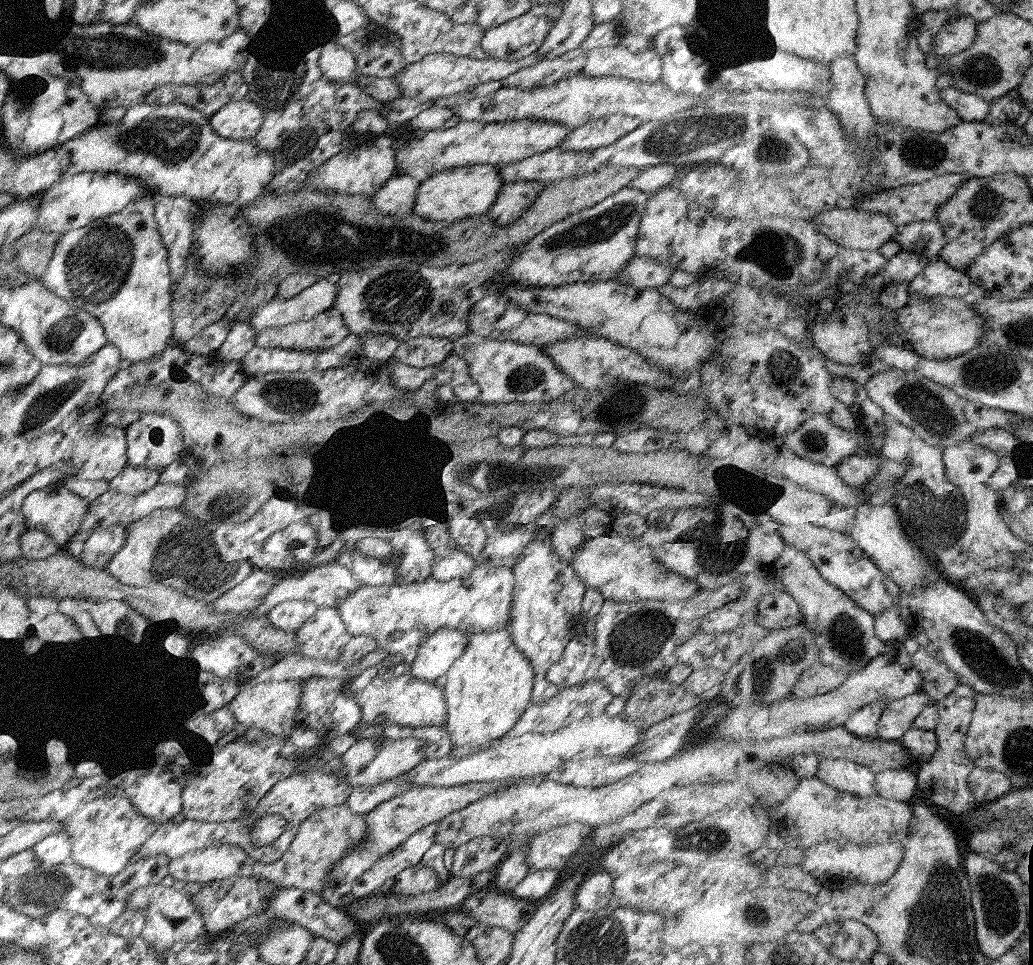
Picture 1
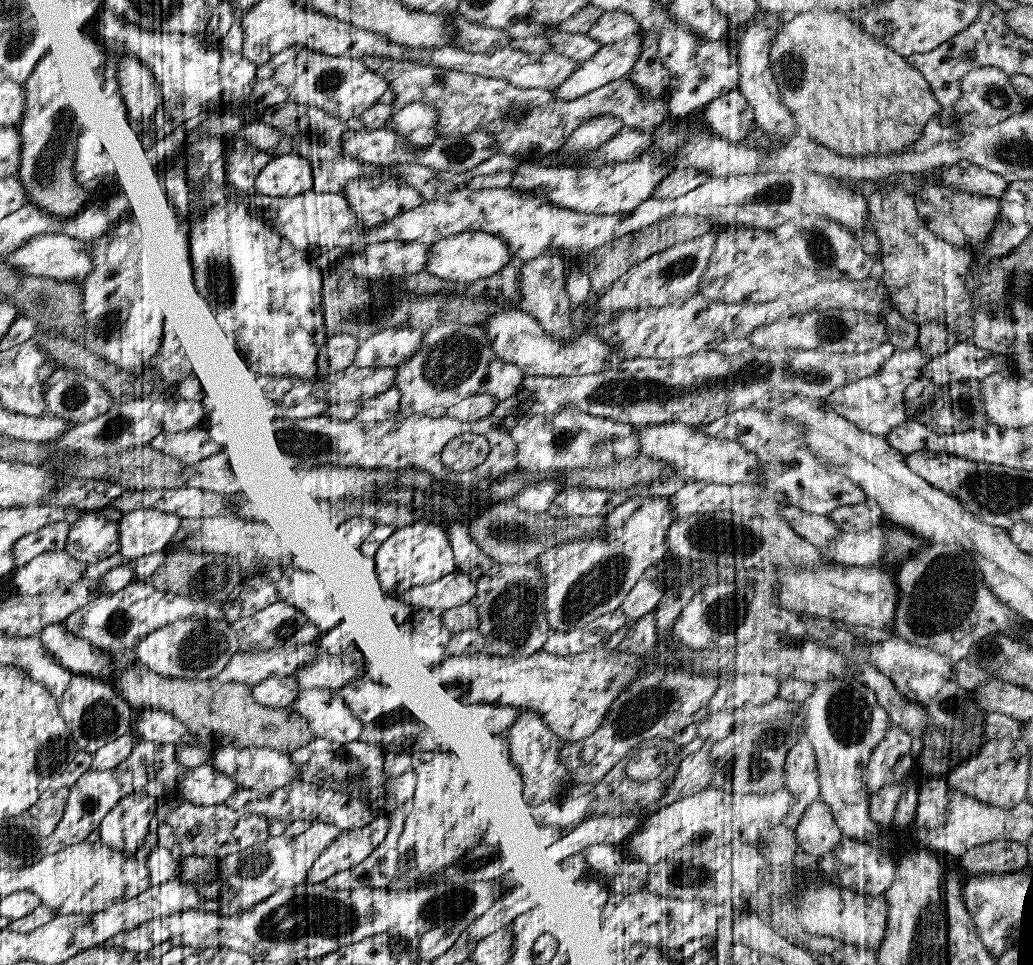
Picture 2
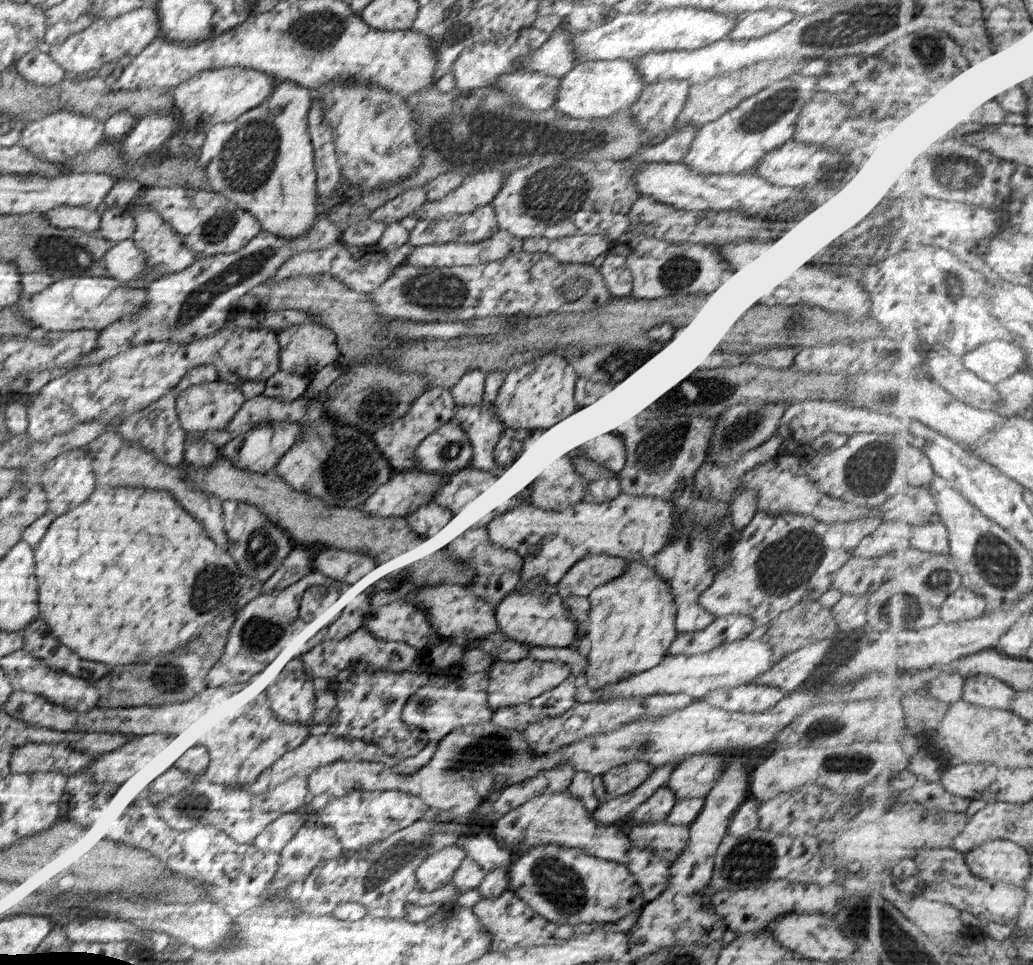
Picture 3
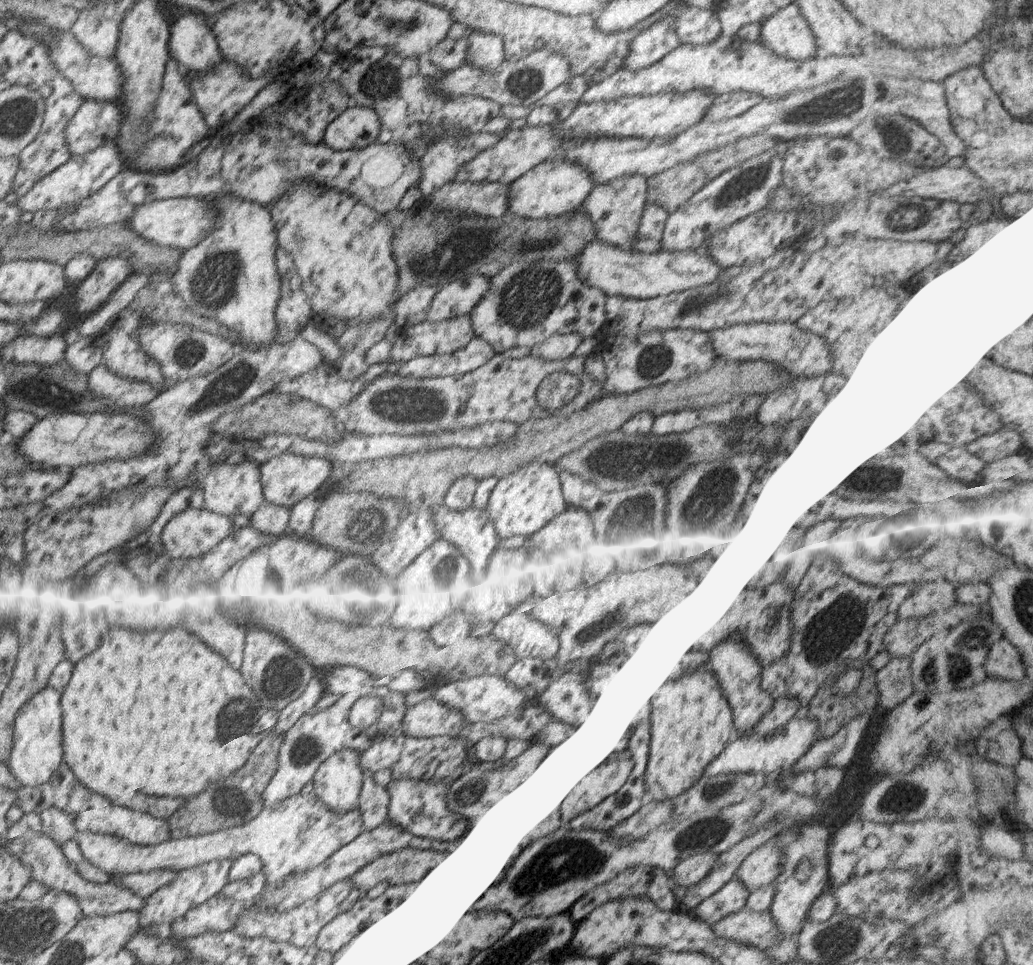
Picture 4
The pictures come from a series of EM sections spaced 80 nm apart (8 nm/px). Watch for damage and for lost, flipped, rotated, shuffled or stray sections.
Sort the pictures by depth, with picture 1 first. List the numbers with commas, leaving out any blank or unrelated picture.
1, 3, 4, 2

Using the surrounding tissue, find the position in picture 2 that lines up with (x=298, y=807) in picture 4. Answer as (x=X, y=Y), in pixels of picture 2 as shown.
(x=82, y=856)

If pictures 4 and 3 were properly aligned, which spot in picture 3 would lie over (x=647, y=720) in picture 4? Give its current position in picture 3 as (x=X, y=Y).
(x=584, y=623)

